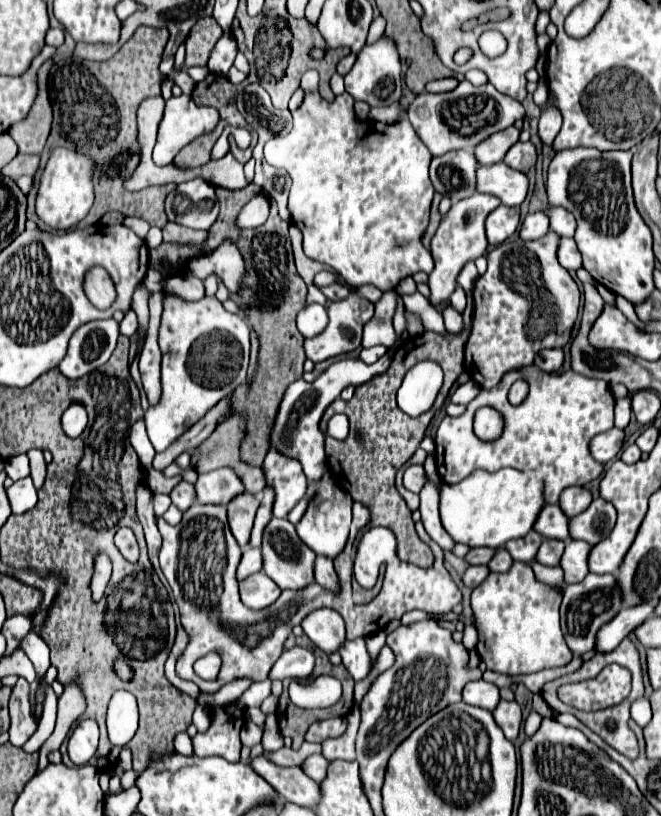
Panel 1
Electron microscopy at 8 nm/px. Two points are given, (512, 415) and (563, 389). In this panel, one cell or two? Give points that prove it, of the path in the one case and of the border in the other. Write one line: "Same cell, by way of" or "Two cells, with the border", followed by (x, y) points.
Same cell, by way of (538, 401)

